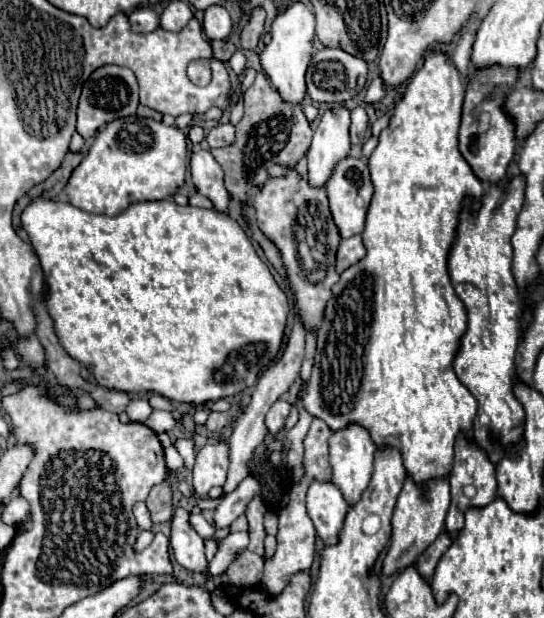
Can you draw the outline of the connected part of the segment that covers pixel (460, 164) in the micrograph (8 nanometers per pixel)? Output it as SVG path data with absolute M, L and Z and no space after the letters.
M431 52L423 64L423 68L411 76L411 80L405 86L405 94L403 98L397 102L395 112L391 116L391 124L381 132L379 136L379 146L373 150L371 158L369 158L369 170L371 170L371 180L375 186L375 194L373 194L373 202L369 206L367 212L367 224L363 230L363 244L367 248L367 256L353 264L351 268L347 268L339 282L331 288L333 298L327 302L325 306L325 314L323 314L323 322L317 330L317 354L315 354L315 364L313 364L313 374L307 386L307 394L303 398L305 410L315 416L321 418L331 430L343 430L349 424L359 424L363 426L373 444L377 446L377 450L383 448L395 448L401 452L403 458L403 466L407 470L407 476L417 484L425 484L427 480L435 480L435 478L445 478L451 472L453 466L453 448L455 448L455 440L459 434L465 434L467 440L473 436L473 418L477 412L477 400L471 396L471 392L459 382L459 378L453 372L453 358L455 352L459 348L459 340L465 334L467 328L467 312L463 302L457 298L449 274L447 274L447 258L449 258L449 250L451 244L457 236L457 226L459 226L459 214L463 212L461 202L465 198L471 198L473 204L471 208L477 210L479 208L479 200L485 196L485 188L483 182L473 174L471 166L465 162L465 158L461 156L459 148L457 148L457 130L459 130L459 120L461 120L461 106L463 106L463 94L465 94L465 86L461 82L459 72L455 70L455 66L451 64L451 60L441 54L441 52Z

